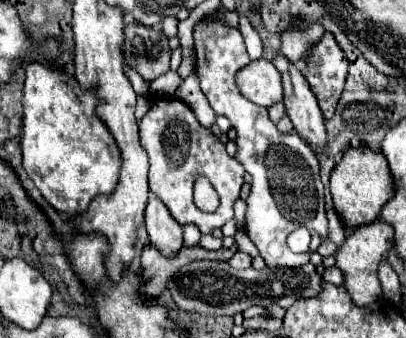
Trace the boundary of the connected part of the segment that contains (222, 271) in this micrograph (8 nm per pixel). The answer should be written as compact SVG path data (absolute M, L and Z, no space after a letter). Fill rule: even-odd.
M200 260L186 264L176 272L176 276L170 280L168 290L174 298L174 302L188 312L198 314L214 314L214 316L234 316L236 312L244 312L246 308L258 304L258 306L270 306L278 304L282 308L292 306L296 298L310 298L320 292L322 276L318 276L314 264L304 264L300 268L246 268L236 270L228 262L212 262L212 260Z

